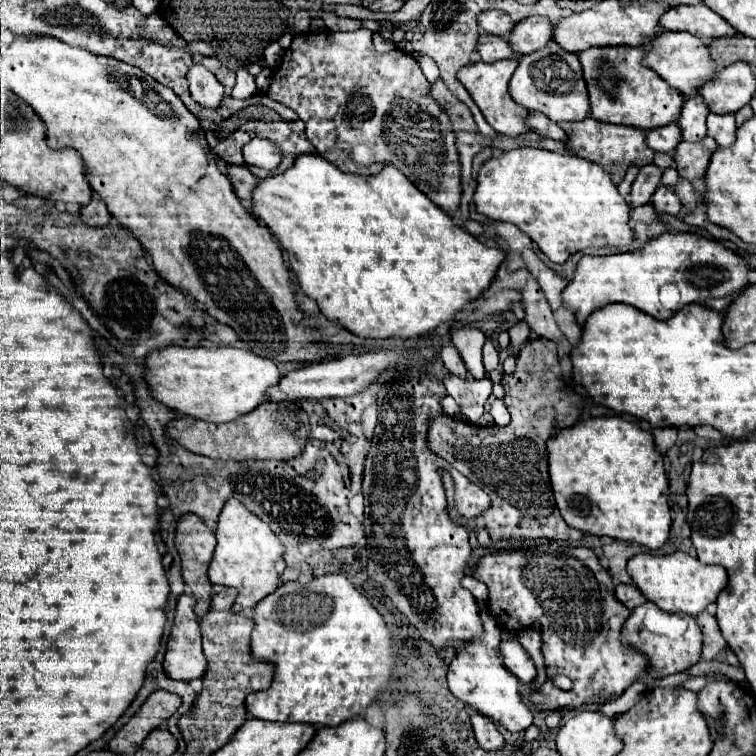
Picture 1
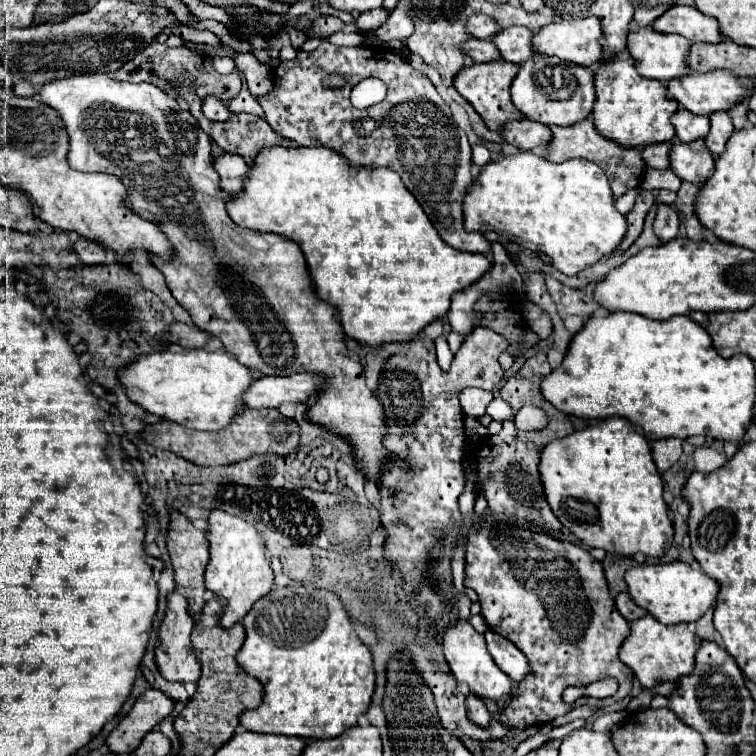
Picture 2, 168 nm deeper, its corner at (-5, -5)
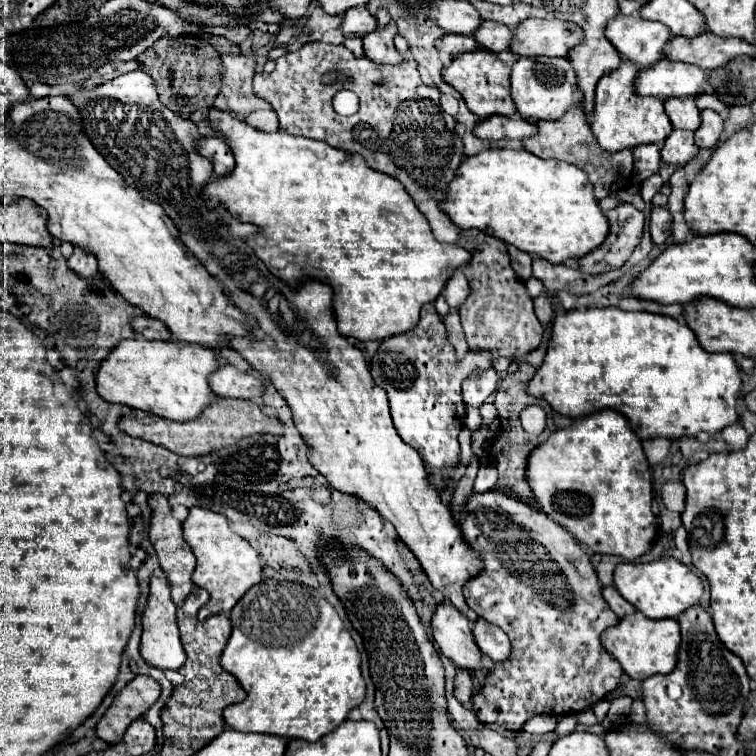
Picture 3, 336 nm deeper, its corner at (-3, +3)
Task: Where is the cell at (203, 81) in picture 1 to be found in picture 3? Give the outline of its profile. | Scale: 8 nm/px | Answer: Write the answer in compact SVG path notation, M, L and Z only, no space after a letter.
M215 107L209 109L209 121L211 121L211 127L215 131L221 131L229 139L229 147L231 147L237 163L235 163L235 173L231 173L229 177L223 177L223 179L215 179L215 181L211 181L207 185L207 199L211 199L211 203L223 203L235 219L239 219L243 223L255 223L257 227L261 227L261 233L251 237L247 243L251 243L257 257L279 279L287 281L289 285L297 285L303 279L303 275L307 275L307 277L313 277L313 279L319 279L319 281L331 285L333 293L335 293L333 295L333 309L335 309L335 315L337 315L337 327L345 337L355 337L359 341L369 341L369 339L385 339L389 335L399 335L399 333L405 333L405 331L413 329L417 325L417 321L419 321L419 309L425 303L433 303L439 297L439 293L443 291L445 283L451 277L451 271L457 269L457 267L463 267L463 265L467 265L471 261L471 253L467 249L457 247L457 245L439 243L433 237L427 219L423 217L423 213L419 213L419 209L415 207L411 195L407 195L405 187L395 177L371 169L361 155L349 153L349 151L343 151L343 149L335 149L329 143L315 141L315 139L309 139L309 137L295 137L295 135L289 135L289 133L285 133L281 129L275 131L275 133L265 133L265 131L253 129L245 121L235 119L231 113L215 109Z

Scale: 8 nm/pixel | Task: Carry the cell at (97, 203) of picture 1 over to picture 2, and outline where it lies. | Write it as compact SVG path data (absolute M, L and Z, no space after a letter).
M81 237L75 241L73 249L79 255L79 261L83 265L109 265L109 261L111 261L107 257L107 251L99 243L93 243L93 241L87 241Z

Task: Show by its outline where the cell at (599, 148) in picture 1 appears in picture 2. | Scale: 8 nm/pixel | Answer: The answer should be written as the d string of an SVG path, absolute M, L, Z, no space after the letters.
M587 117L581 123L569 125L569 127L557 127L557 125L553 125L551 133L553 133L553 139L547 145L547 155L545 155L547 161L551 161L551 163L563 163L567 159L581 157L581 159L597 163L605 171L607 179L609 179L609 185L611 185L611 191L613 191L613 199L619 199L629 189L639 187L641 175L645 171L645 163L641 159L641 151L639 149L623 149L621 145L617 145L617 143L613 143L609 139L601 139L601 135L593 127L593 119L591 117Z

